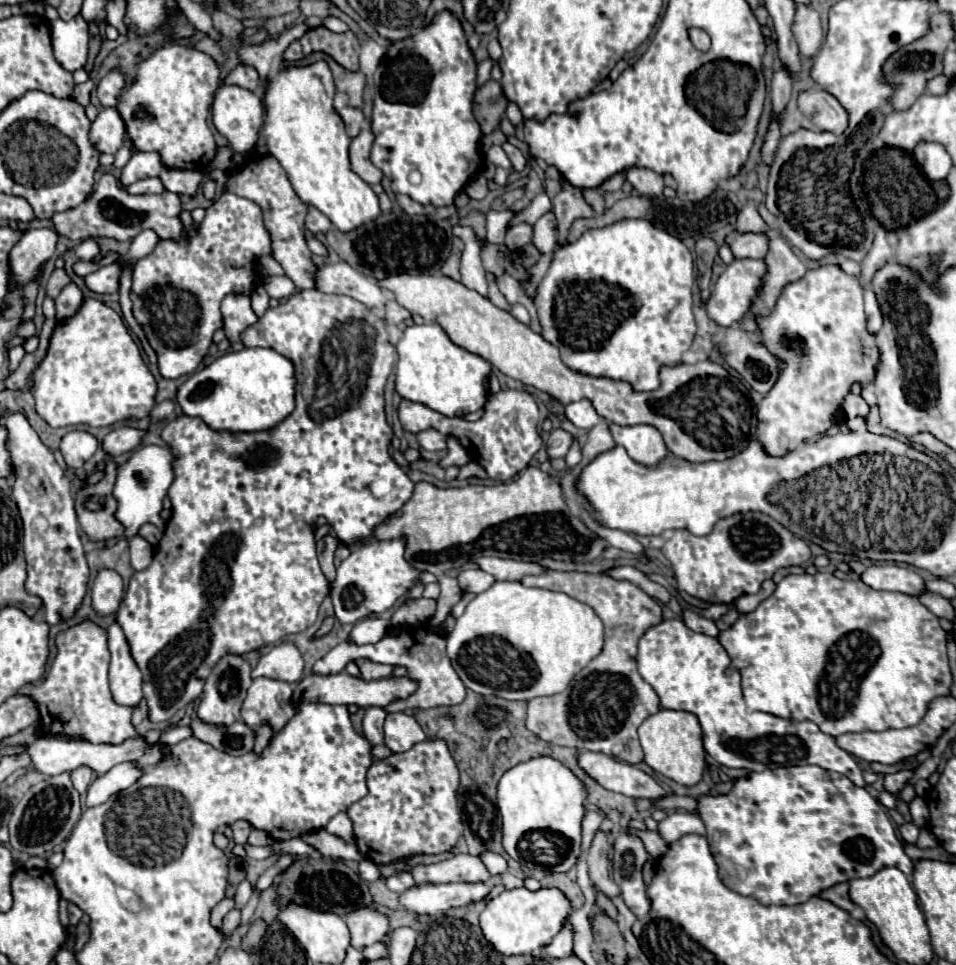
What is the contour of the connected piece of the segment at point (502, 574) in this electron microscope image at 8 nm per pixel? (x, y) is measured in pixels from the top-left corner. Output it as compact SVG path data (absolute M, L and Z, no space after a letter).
M477 558L473 560L481 570L493 574L497 580L521 580L527 574L541 574L543 568L533 562L517 562L505 558Z

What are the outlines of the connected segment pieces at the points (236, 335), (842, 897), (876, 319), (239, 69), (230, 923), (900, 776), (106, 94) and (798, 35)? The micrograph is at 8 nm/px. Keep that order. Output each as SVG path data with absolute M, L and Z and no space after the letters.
M229 294L221 302L221 314L223 314L223 330L225 330L225 336L229 342L239 342L241 334L257 322L249 296Z
M841 882L841 884L835 884L833 888L823 890L823 892L821 892L821 898L837 904L839 908L843 908L843 910L847 910L847 912L851 912L851 910L855 908L855 904L853 904L851 898L849 898L849 884L847 884L847 882Z
M865 290L865 316L867 316L867 332L877 334L881 328L881 312L877 308L877 300L871 290Z
M235 66L227 78L223 80L225 84L235 84L235 86L241 86L241 88L247 88L247 90L257 90L257 84L259 84L259 78L257 78L257 72L255 68L251 66Z
M231 910L231 912L227 912L227 916L223 918L223 932L233 932L233 930L237 930L237 926L239 926L239 910Z
M901 770L897 774L887 774L885 780L883 780L883 788L887 792L891 792L893 796L899 796L899 792L903 790L903 786L913 778L913 772L911 770Z
M111 70L107 76L101 78L99 86L97 86L97 96L101 100L103 106L117 106L117 98L121 96L125 88L125 74L121 74L119 70Z
M799 4L793 22L793 36L799 44L799 54L805 58L813 58L823 42L823 26L817 10L807 4Z

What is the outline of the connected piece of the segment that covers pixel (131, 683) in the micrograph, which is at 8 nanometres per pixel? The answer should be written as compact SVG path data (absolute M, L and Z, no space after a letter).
M113 622L109 626L109 686L115 704L137 708L143 694L141 694L141 670L133 664L129 656L129 644L125 644L125 636L121 626Z

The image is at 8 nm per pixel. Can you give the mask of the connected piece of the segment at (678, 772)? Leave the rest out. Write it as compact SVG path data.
M659 710L649 716L639 728L639 740L645 752L645 762L659 774L683 784L693 786L701 780L705 770L705 748L703 732L695 714L683 710Z

